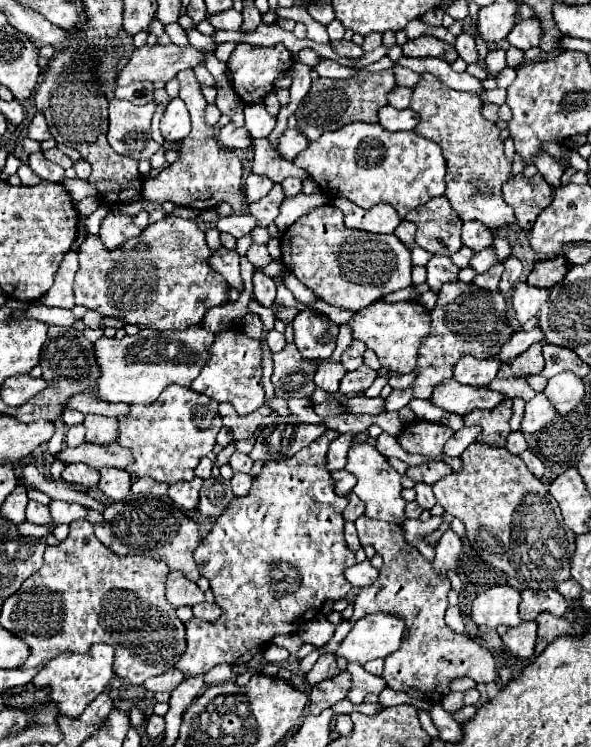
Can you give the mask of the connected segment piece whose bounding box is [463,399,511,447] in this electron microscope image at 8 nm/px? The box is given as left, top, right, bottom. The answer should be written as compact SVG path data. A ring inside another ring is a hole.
M505 399L501 405L497 405L493 411L471 411L463 417L465 425L479 425L481 433L477 435L477 443L487 443L493 447L503 447L509 429L511 419L511 401Z

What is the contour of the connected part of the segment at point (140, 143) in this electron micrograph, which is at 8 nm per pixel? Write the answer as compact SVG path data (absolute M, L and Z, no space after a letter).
M111 99L109 101L109 133L107 133L107 139L117 153L133 157L135 161L151 159L157 153L157 149L161 145L151 139L151 127L149 127L155 107L157 107L155 101L151 101L147 105L141 105L141 107L133 105L131 101L121 101L121 99Z

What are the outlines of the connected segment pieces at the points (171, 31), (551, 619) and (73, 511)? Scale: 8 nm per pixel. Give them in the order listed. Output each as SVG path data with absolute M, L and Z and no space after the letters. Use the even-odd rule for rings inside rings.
M178 23L169 24L168 26L164 26L164 28L172 43L175 43L175 45L187 45L185 31L181 29Z
M541 613L537 617L537 625L539 625L539 637L537 637L533 657L537 657L553 639L557 639L561 635L573 635L571 623L565 617L555 617L551 613Z
M51 501L49 503L51 515L55 525L63 525L63 523L73 523L73 521L81 521L87 517L87 509L81 507L79 503L65 503L65 501Z

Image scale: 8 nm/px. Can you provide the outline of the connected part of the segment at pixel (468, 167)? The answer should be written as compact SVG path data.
M421 73L421 79L413 89L411 109L421 117L413 131L435 141L443 151L447 161L445 197L459 219L481 221L489 231L513 225L513 209L501 199L501 185L511 177L511 163L503 153L501 129L481 115L483 101L479 95L449 89L435 75Z

